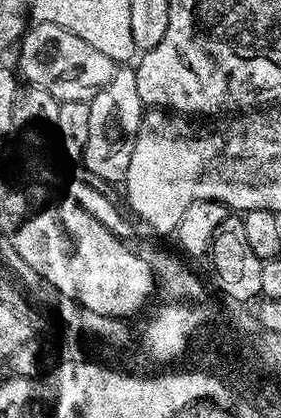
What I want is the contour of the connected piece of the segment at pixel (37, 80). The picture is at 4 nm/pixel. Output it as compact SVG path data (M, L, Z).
M34 23L19 40L16 70L30 87L42 87L61 103L83 101L88 103L113 80L118 64L107 53L99 53L95 45L83 41L75 33L50 23Z

